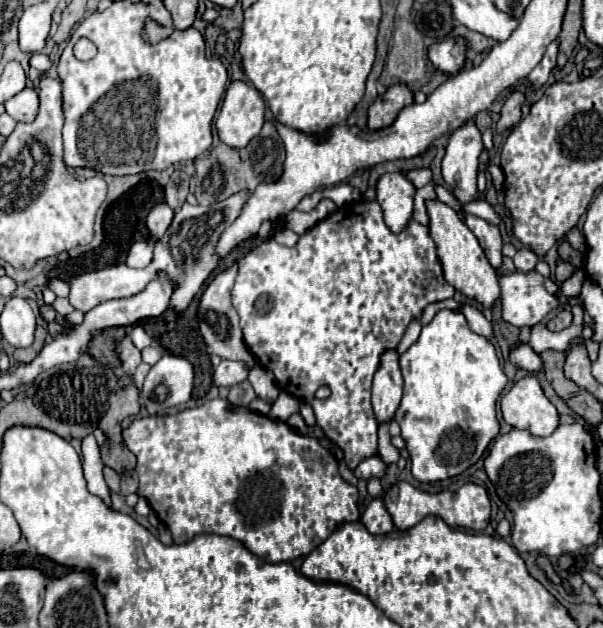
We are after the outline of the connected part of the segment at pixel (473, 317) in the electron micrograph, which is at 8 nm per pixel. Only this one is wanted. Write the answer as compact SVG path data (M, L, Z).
M461 305L461 307L453 309L453 311L463 313L465 319L467 319L467 323L469 323L469 327L471 327L475 333L479 333L479 335L483 335L483 337L491 337L491 335L493 335L493 325L483 317L483 313L481 313L477 307Z

